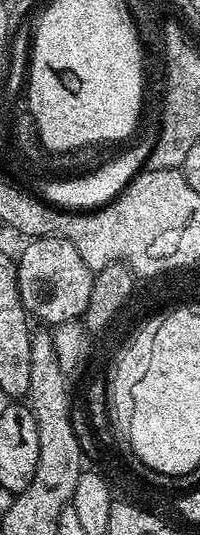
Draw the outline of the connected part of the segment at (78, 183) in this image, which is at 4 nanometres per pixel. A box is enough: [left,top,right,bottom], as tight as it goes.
[40,99,161,210]

